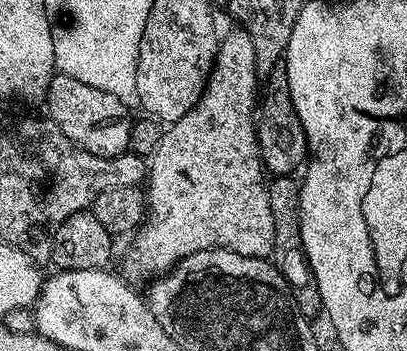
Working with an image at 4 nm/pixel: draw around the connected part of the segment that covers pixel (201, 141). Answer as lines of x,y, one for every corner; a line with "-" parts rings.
233,29
225,39
223,36
219,40
216,60
202,97
194,109
186,113
186,117
171,124
161,134
158,149
150,156
150,166
146,171
146,222
131,240
132,252
128,255
138,274
159,277
190,257
190,253
211,247
230,249
234,253
242,253
242,257
255,259
268,259
271,256
274,217
270,217
266,175
262,170
256,140
257,102
254,41
250,41
244,31

